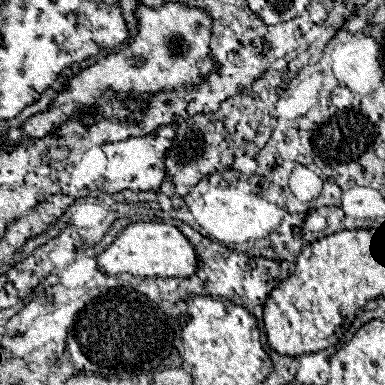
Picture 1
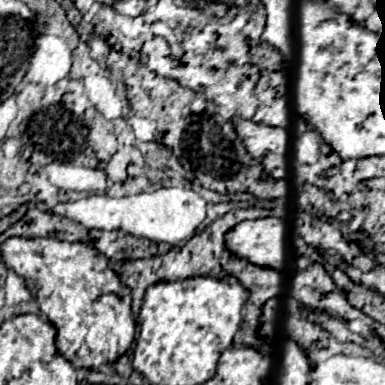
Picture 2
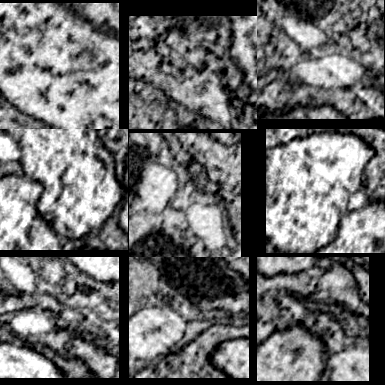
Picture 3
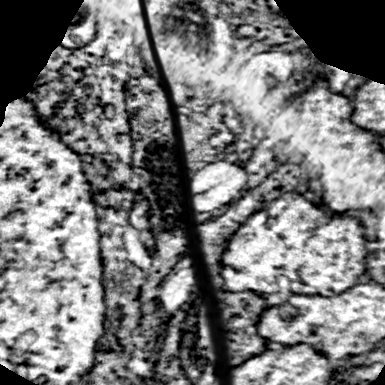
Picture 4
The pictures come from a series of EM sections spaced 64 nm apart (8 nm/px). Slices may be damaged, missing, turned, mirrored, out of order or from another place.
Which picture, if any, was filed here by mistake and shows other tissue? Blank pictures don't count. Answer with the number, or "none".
none

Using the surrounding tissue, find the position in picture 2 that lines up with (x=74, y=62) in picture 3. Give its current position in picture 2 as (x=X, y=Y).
(x=322, y=59)

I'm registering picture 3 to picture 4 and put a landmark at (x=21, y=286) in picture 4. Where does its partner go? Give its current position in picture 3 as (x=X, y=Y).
(x=99, y=73)

